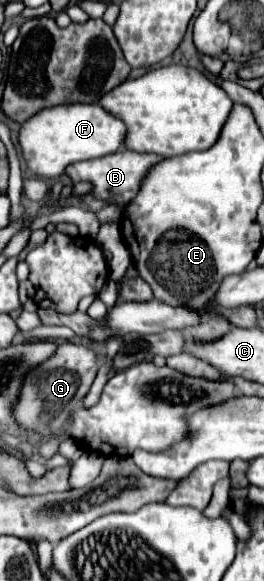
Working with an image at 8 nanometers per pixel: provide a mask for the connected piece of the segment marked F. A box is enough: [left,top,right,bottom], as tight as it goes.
[18,104,126,178]

